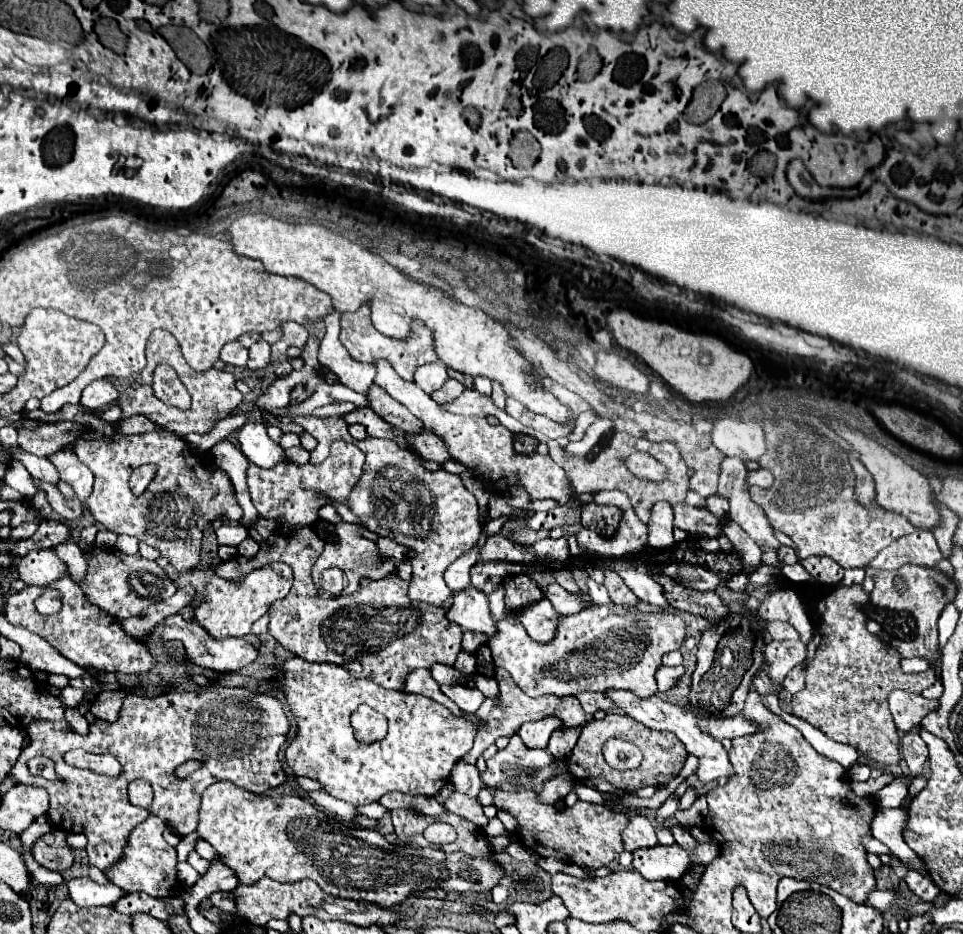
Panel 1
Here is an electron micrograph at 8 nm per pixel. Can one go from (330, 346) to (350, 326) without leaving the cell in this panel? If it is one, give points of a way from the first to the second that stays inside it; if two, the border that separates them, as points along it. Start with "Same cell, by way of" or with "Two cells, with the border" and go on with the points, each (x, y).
Two cells, with the border (342, 313), (340, 319), (339, 338), (341, 344), (345, 346), (346, 351), (349, 352), (351, 358), (354, 358), (359, 362), (373, 363)

